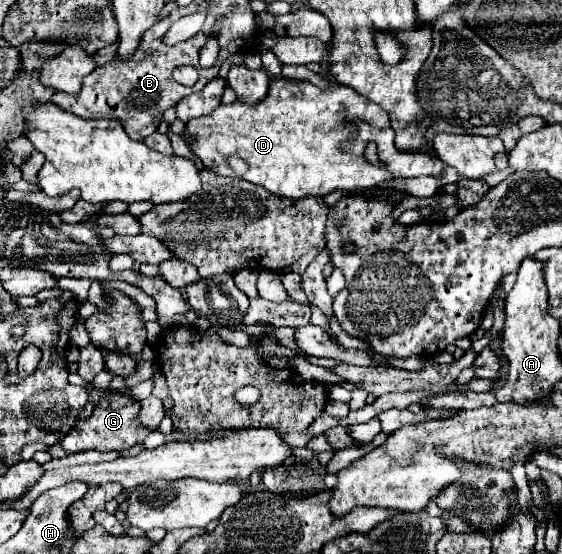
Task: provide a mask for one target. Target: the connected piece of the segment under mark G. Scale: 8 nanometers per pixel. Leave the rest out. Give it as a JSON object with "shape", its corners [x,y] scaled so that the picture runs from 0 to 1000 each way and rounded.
{"shape":[[[187,704],[169,729],[158,755],[148,755],[130,769],[130,776],[116,787],[109,798],[109,809],[119,819],[151,816],[151,812],[176,812],[176,816],[198,816],[198,812],[226,812],[244,798],[254,798],[265,783],[262,773],[254,773],[244,758],[247,747],[247,726],[233,718],[230,711],[219,711],[212,704]]]}

